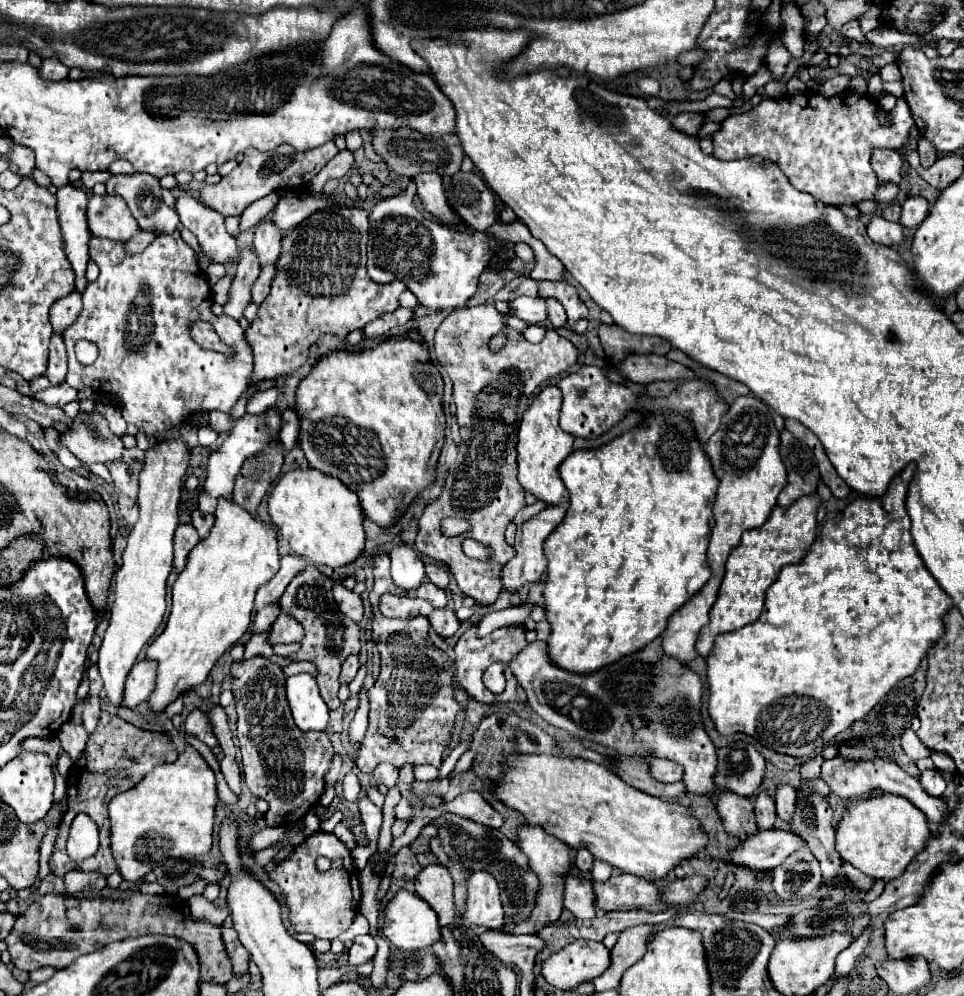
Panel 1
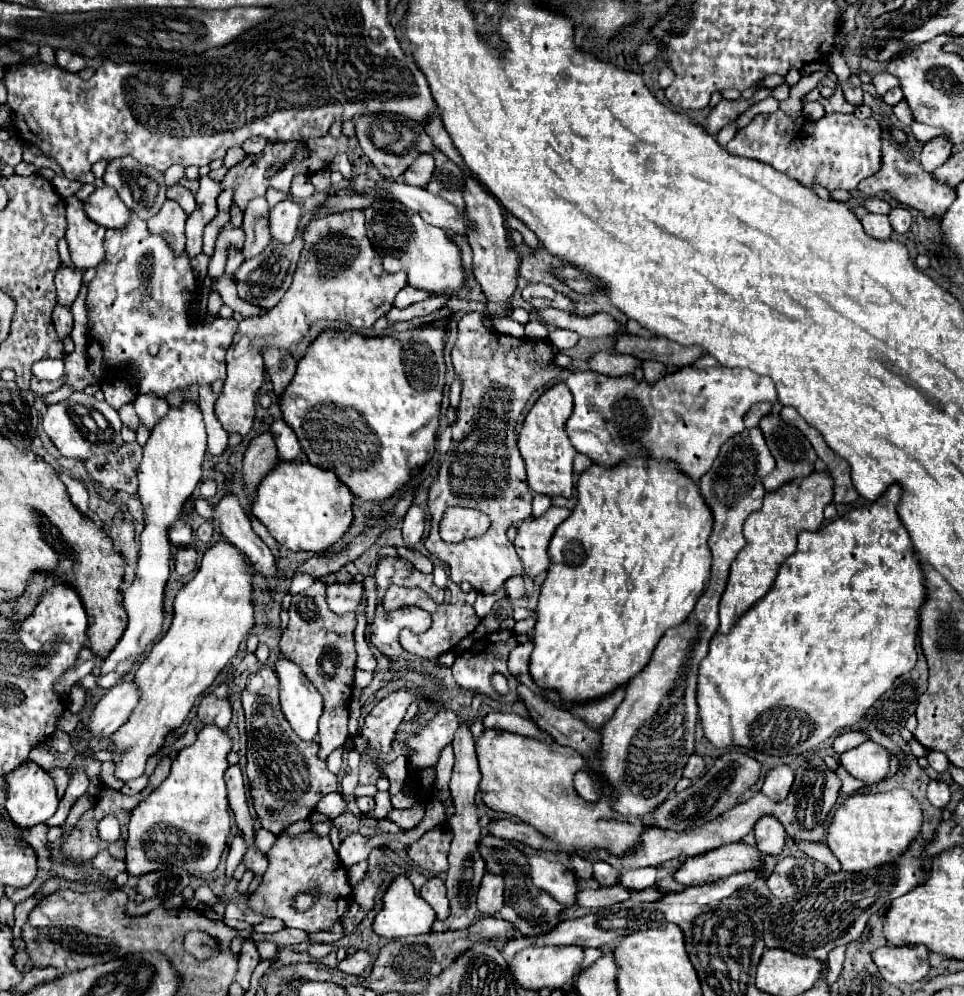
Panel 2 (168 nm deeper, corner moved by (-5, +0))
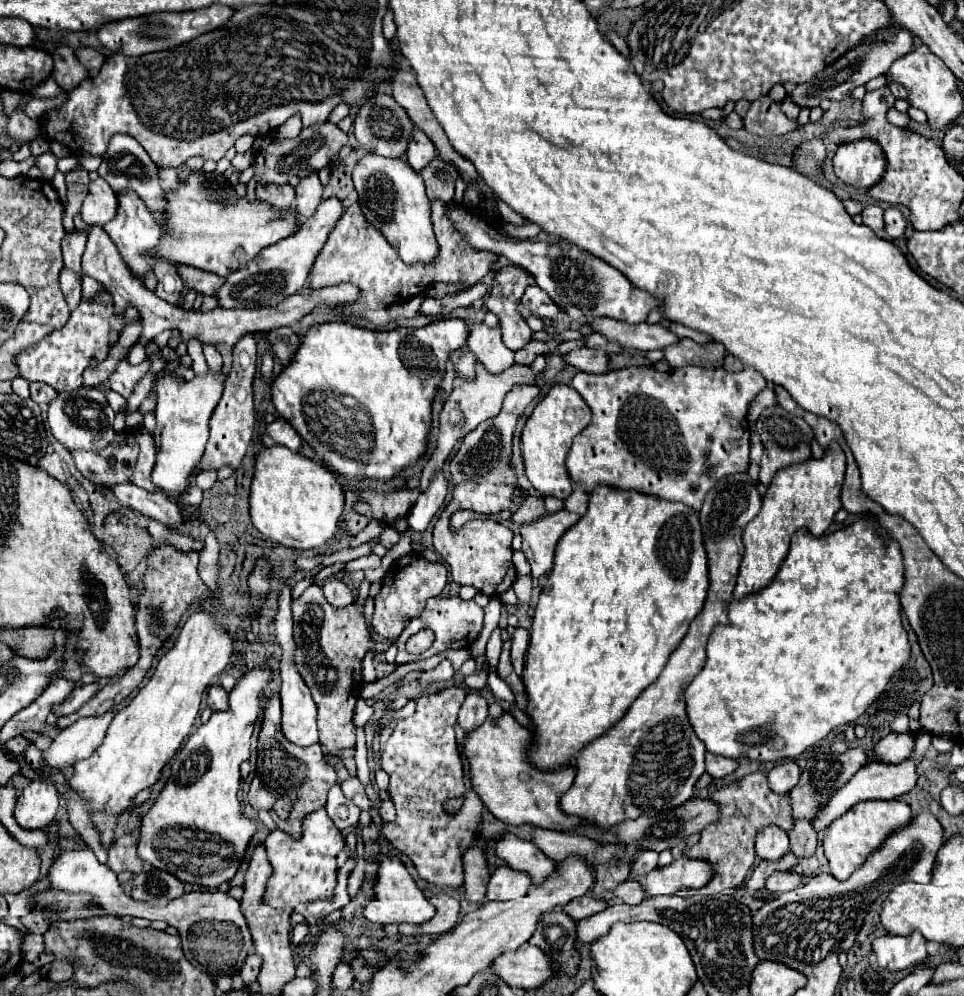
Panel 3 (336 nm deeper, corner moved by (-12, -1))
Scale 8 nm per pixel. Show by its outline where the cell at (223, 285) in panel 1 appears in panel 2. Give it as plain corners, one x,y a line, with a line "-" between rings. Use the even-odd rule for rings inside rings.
228,248
228,262
226,262
226,274
232,276
232,272
236,272
236,268
244,262
244,254
238,248

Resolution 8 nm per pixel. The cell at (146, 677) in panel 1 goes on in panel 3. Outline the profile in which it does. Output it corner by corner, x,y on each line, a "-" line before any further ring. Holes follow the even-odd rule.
111,709
97,717
79,719
71,727
63,729
55,737
53,745
47,751
43,751
45,767
65,769
75,765
75,761
87,759
103,741
113,717
115,717
115,711

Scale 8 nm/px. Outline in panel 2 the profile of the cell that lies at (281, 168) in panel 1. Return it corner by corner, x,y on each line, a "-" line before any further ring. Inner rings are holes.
326,134
326,136
310,138
310,140
276,142
276,144
272,144
272,156
270,156
270,144
268,144
268,148
260,156
258,154
248,154
240,164
232,166
222,180
222,186
232,188
234,190
234,200
240,204
240,208
246,208
248,200
252,200
256,196
264,196
268,192
268,188
288,192
290,182
296,174
314,174
316,170
328,168
332,158
338,152
346,152
346,148
348,148
348,138
344,134
340,138
332,138
330,134

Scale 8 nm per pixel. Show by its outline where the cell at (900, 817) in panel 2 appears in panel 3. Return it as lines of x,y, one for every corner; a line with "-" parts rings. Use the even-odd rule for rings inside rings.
891,799
891,801
861,801
853,805
843,817
835,819
825,837
823,837
823,847
825,847
825,857
829,859
831,875
837,877
839,881
847,879
855,869
859,869
867,857
877,851
883,841
895,833
897,829
903,829
913,821
911,807
905,801

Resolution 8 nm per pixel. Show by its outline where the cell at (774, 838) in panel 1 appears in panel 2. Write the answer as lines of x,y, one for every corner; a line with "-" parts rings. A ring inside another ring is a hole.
746,842
724,844
710,852
704,852
694,858
686,858
680,868
674,872
674,880
682,886
704,886
712,884
732,872
740,872
744,868
752,868
756,860
764,860
756,848

